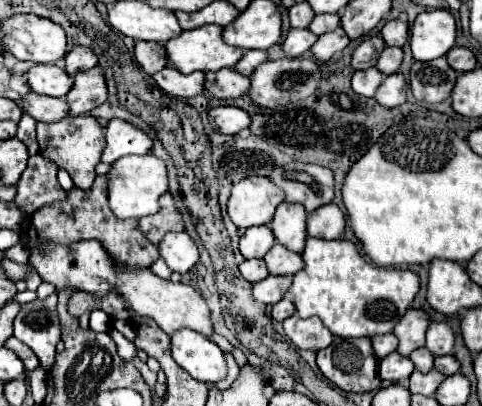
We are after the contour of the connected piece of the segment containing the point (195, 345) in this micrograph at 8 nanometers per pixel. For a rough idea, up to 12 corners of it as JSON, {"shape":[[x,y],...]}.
{"shape":[[195,330],[171,334],[171,356],[195,380],[227,374],[221,348]]}

